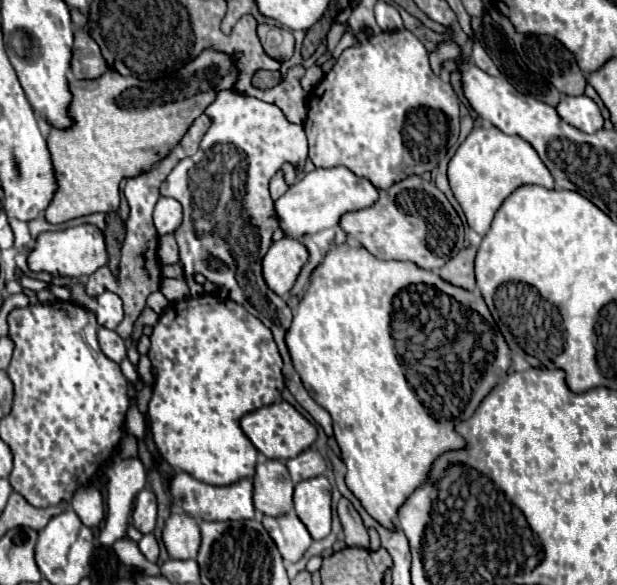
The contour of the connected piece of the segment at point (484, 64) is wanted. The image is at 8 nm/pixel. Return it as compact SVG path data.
M475 42L475 48L473 48L473 54L471 54L471 60L473 60L481 70L485 70L489 76L499 76L497 66L493 64L493 60L489 58L489 54L483 50L483 46L481 46L479 42Z

